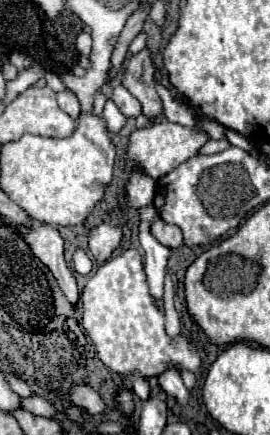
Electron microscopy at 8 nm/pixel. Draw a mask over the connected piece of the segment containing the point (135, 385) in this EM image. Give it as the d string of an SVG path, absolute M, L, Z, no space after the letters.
M134 376L134 378L132 378L132 392L134 392L140 400L146 400L146 394L150 394L148 380L144 380L144 378L140 378L140 376Z

